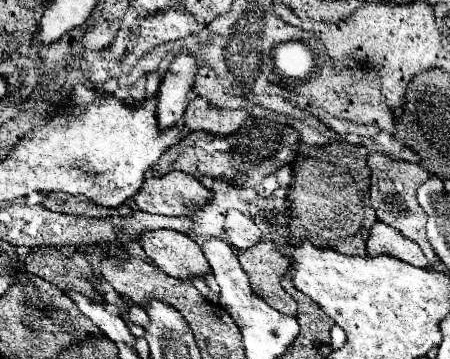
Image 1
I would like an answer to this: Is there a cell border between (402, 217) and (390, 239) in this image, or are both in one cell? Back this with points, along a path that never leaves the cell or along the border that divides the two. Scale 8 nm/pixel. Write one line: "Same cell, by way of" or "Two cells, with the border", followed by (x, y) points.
Two cells, with the border (377, 221), (399, 230), (402, 236), (416, 242), (422, 249), (430, 268)

